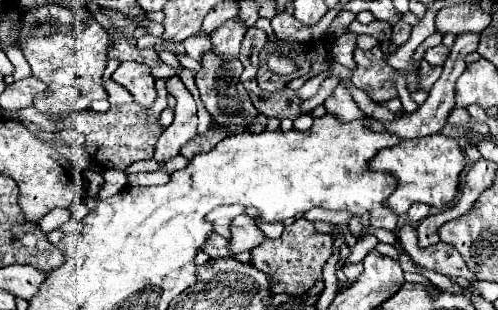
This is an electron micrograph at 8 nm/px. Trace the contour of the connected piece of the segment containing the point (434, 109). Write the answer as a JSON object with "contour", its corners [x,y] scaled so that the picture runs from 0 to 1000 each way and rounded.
{"contour":[[[928,110],[928,116],[916,116],[916,135],[912,135],[912,155],[904,161],[904,181],[900,194],[892,200],[892,226],[888,226],[888,245],[876,258],[876,271],[867,277],[863,303],[859,303],[859,323],[839,342],[835,361],[827,368],[811,368],[795,387],[779,387],[779,394],[763,394],[755,381],[743,381],[743,413],[755,419],[755,426],[783,426],[799,445],[851,445],[851,439],[863,439],[863,432],[880,432],[892,400],[896,400],[896,381],[904,368],[904,355],[912,348],[912,271],[920,258],[920,245],[932,232],[936,206],[932,206],[932,181],[952,168],[960,148],[960,110]]]}

